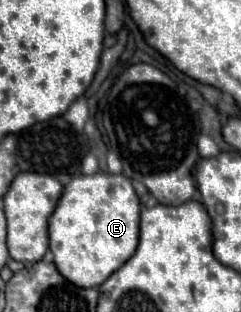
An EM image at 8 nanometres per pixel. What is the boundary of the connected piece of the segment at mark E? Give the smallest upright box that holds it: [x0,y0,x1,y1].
[48,171,140,287]

